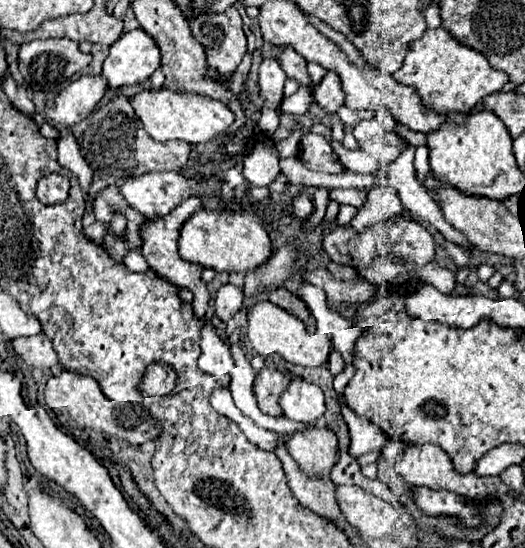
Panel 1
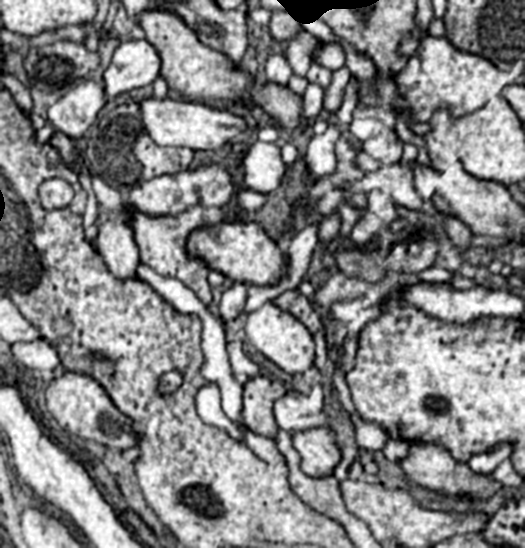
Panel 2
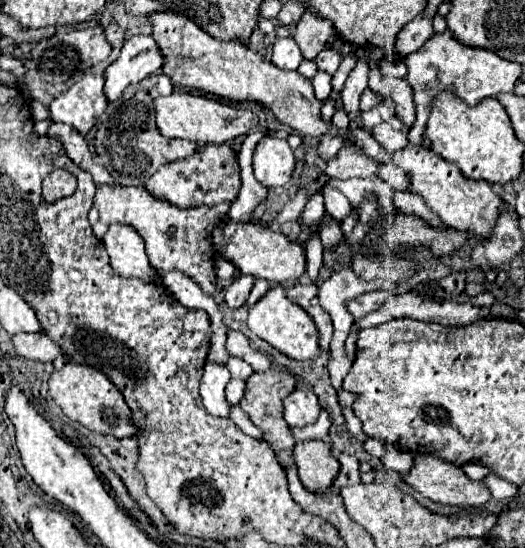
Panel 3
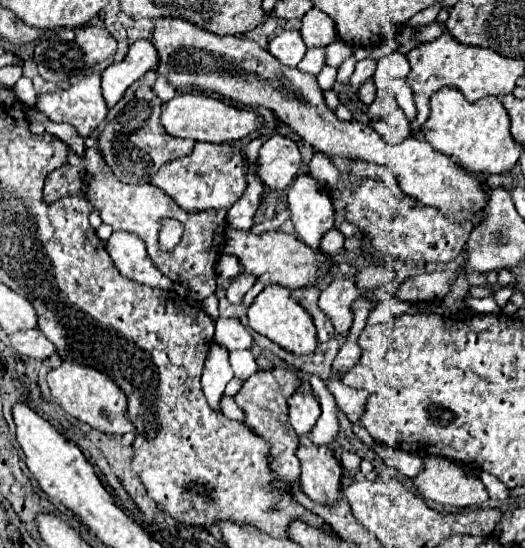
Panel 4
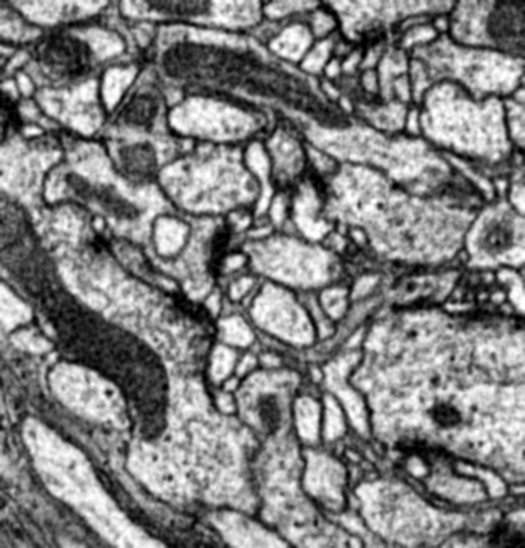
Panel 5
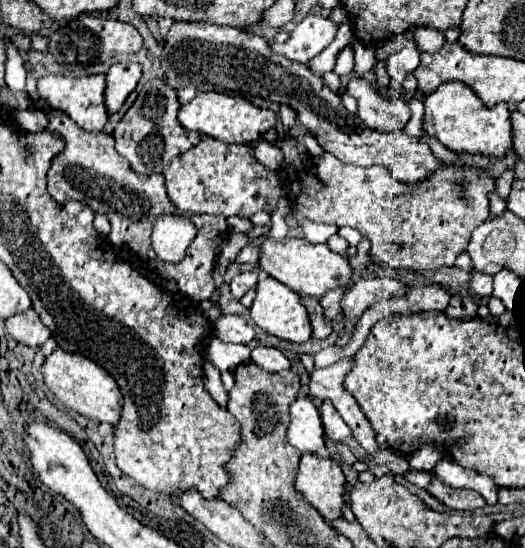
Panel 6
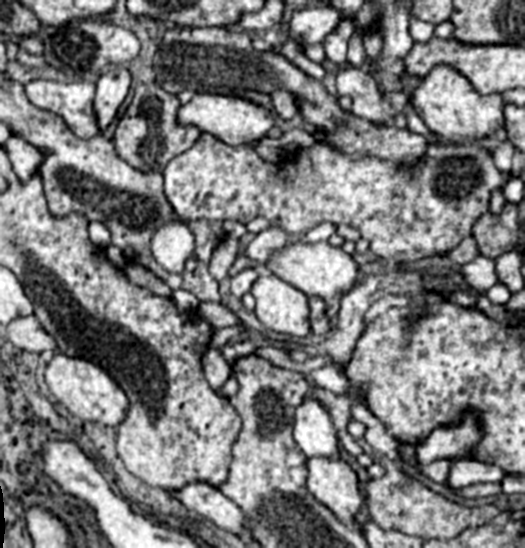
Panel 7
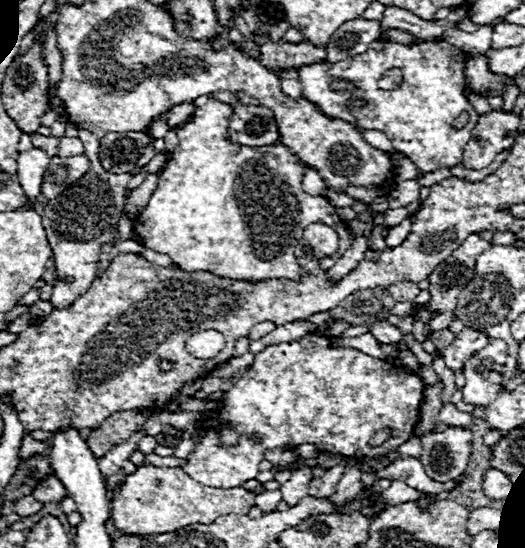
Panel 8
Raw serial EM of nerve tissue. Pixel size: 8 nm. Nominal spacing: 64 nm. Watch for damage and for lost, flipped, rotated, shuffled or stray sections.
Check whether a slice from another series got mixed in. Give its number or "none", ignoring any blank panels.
8

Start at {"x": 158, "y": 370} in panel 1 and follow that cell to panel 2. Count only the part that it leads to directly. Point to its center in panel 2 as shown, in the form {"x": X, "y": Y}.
{"x": 168, "y": 384}

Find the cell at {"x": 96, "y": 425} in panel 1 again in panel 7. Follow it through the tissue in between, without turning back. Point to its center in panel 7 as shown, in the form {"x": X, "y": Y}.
{"x": 91, "y": 395}

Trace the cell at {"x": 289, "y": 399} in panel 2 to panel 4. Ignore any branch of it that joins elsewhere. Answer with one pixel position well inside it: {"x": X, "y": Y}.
{"x": 304, "y": 409}

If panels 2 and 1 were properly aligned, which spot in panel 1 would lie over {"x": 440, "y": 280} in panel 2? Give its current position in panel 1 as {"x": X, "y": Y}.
{"x": 428, "y": 289}

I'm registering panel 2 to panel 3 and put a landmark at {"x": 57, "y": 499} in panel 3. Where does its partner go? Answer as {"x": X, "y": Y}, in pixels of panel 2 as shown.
{"x": 52, "y": 506}

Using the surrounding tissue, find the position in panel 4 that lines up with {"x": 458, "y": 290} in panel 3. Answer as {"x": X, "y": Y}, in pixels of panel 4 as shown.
{"x": 458, "y": 290}

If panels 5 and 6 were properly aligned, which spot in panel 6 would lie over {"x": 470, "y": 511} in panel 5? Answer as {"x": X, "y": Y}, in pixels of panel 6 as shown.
{"x": 461, "y": 519}

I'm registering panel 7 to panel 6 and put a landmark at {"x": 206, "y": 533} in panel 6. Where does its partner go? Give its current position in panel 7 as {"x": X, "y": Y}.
{"x": 216, "y": 535}

